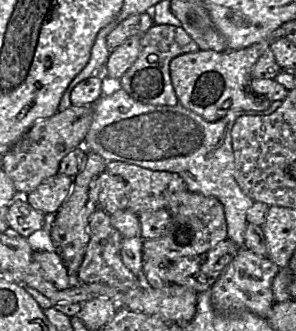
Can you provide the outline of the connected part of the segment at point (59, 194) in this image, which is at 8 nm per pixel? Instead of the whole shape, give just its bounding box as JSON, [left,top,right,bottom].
[24,172,73,217]

